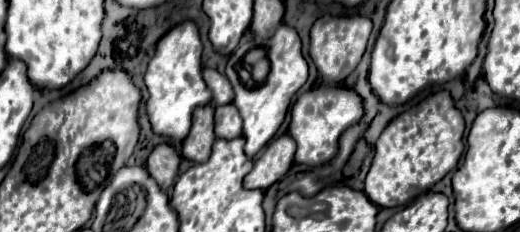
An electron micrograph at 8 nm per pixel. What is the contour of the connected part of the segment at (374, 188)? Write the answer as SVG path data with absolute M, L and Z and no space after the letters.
M435 93L427 97L417 107L391 121L381 133L373 151L373 165L367 173L363 193L377 207L393 209L409 205L415 197L427 193L459 165L465 151L463 131L463 115L457 111L449 93Z

